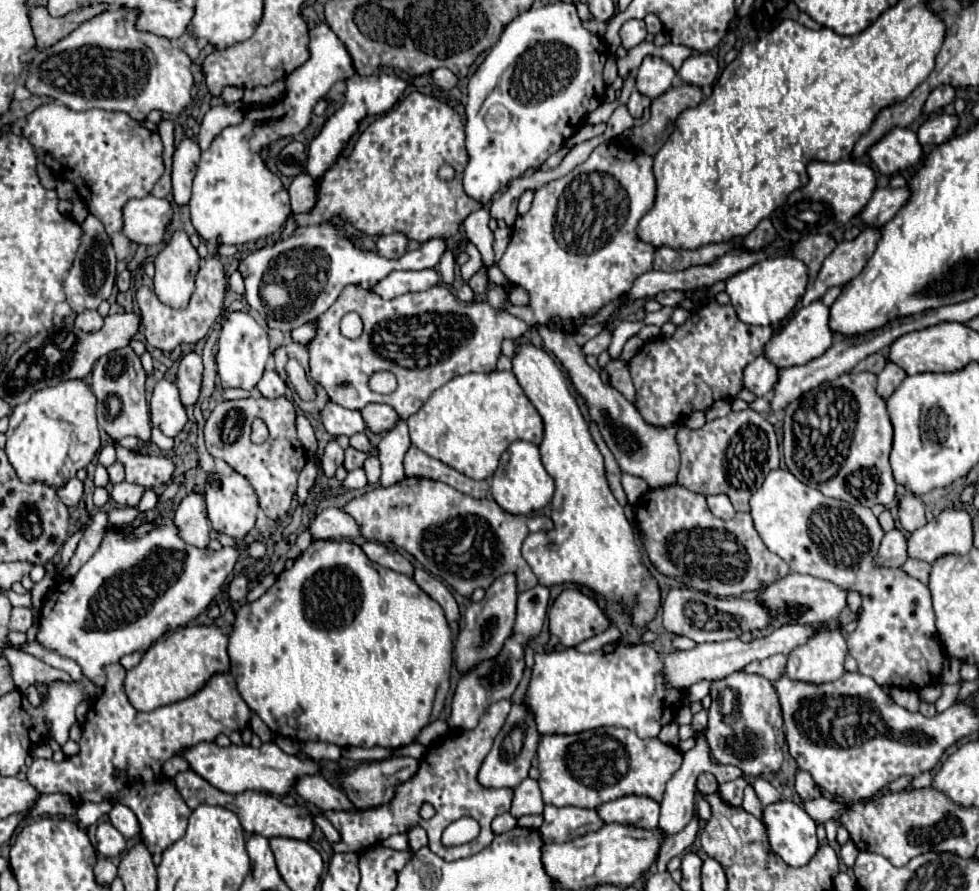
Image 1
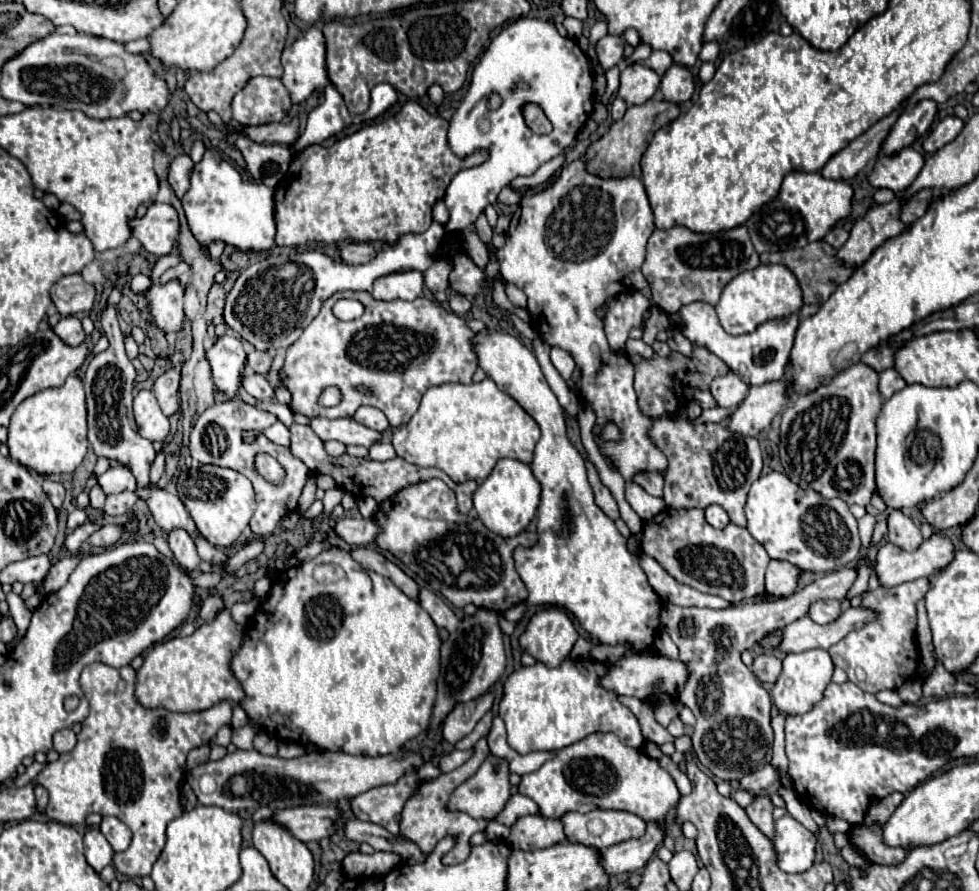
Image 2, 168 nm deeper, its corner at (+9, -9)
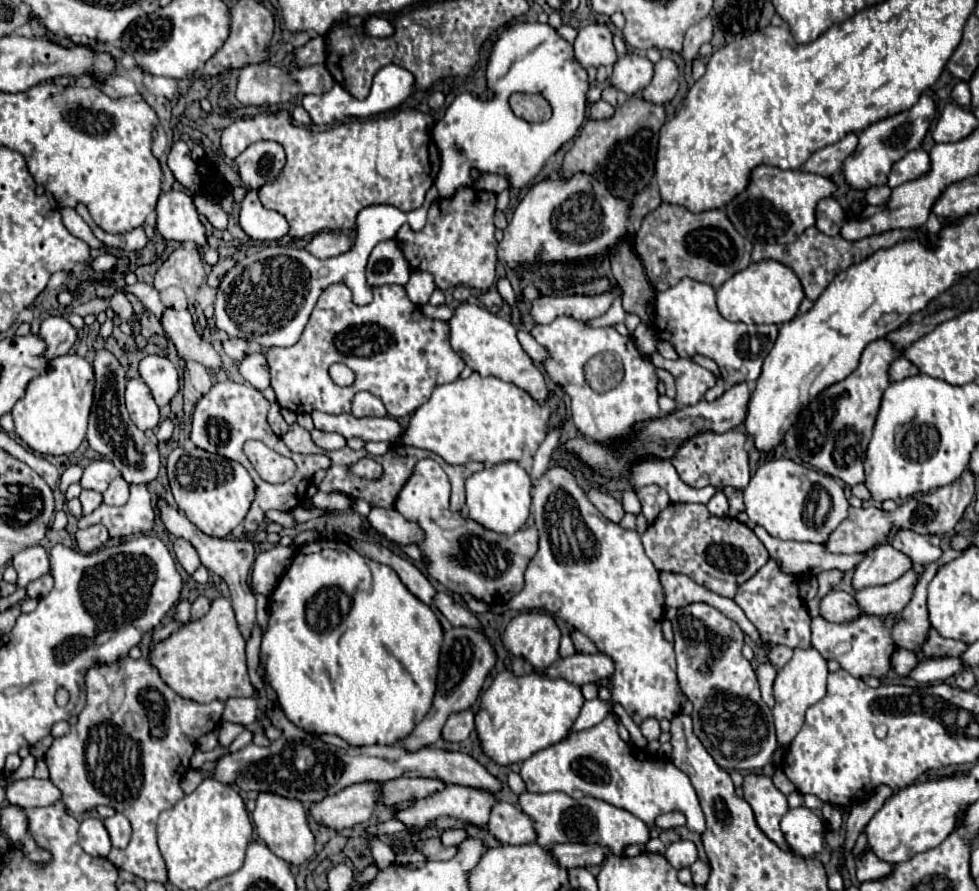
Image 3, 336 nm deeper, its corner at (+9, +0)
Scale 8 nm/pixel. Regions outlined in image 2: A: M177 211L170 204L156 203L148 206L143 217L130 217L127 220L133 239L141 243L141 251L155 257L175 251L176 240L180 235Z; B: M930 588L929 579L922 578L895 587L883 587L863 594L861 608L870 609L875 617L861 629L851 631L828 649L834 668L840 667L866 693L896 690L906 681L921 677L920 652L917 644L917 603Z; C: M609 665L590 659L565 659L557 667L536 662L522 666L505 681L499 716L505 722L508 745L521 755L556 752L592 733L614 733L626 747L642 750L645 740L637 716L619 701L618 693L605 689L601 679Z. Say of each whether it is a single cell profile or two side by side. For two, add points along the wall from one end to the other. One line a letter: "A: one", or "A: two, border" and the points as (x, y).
A: one
B: one
C: one

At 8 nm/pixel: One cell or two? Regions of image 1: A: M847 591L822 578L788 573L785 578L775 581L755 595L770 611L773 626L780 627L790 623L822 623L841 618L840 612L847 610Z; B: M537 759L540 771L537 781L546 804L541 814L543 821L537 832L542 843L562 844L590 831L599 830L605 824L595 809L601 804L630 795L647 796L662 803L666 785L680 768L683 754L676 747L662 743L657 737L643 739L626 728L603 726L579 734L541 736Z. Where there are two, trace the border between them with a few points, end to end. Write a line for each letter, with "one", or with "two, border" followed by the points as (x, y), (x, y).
A: one
B: two, border (546, 805), (574, 805), (594, 809)

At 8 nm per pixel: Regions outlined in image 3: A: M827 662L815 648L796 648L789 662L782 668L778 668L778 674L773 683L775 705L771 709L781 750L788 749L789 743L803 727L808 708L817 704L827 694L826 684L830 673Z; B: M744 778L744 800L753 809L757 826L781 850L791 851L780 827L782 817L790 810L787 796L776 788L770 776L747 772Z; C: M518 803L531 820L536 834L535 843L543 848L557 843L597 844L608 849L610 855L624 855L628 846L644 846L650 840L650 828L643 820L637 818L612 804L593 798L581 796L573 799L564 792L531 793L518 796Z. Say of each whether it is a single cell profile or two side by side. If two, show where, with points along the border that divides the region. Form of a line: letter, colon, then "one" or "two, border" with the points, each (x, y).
A: one
B: one
C: one

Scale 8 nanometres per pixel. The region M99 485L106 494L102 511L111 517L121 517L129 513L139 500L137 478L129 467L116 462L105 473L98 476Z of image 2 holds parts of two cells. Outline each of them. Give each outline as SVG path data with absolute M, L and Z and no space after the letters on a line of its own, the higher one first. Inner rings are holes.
M116 462L105 473L98 476L99 485L105 494L117 494L123 491L137 492L137 478L129 467Z
M123 491L117 494L106 494L106 501L102 511L111 517L121 517L129 513L139 500L136 492Z

